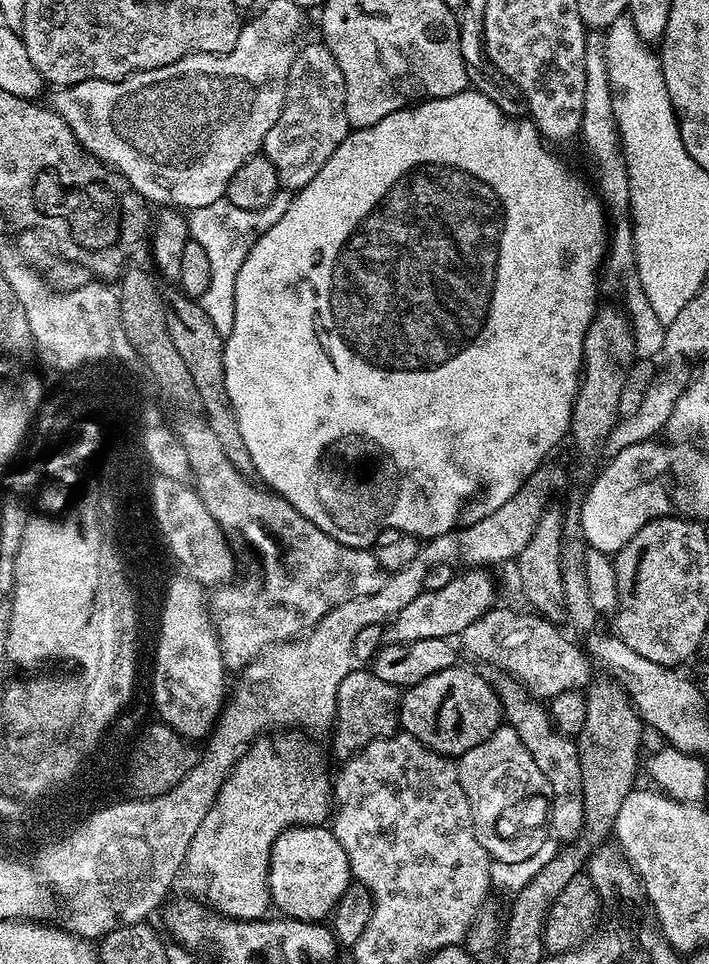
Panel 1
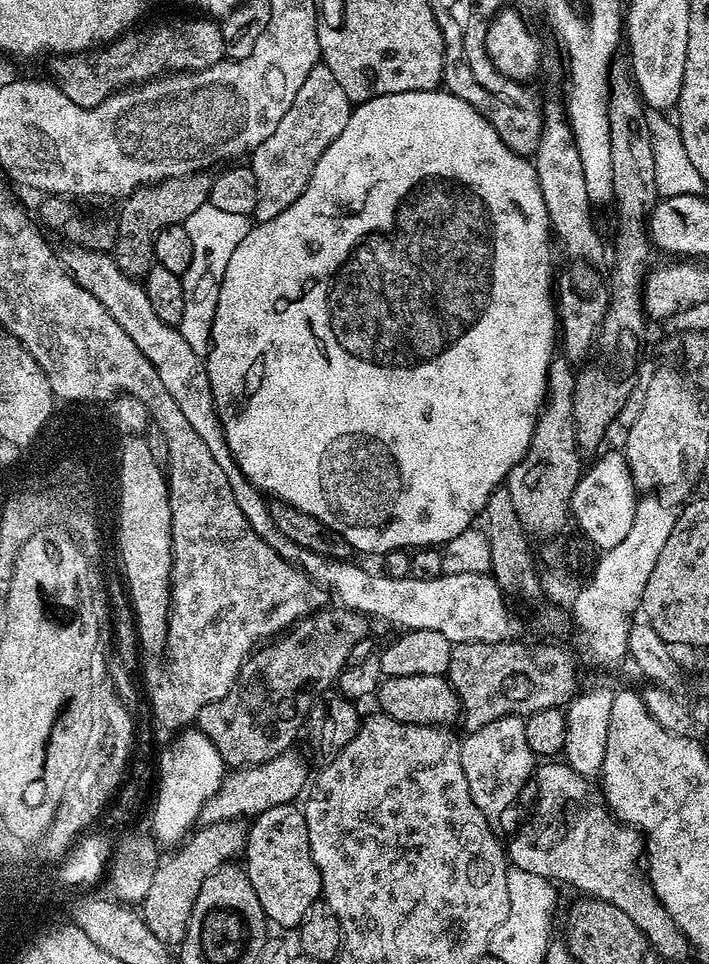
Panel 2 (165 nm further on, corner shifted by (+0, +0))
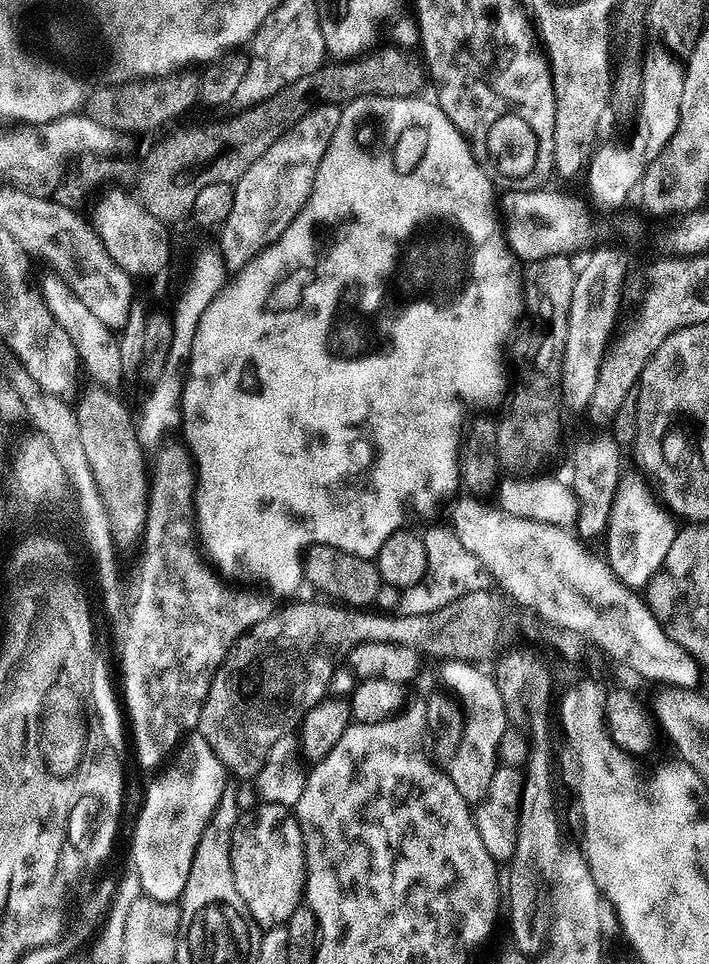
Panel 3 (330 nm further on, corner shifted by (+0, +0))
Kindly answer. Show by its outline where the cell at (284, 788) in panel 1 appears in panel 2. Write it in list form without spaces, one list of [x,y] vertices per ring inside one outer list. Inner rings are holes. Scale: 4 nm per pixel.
[[[216,818],[212,822],[205,828],[197,827],[179,847],[180,853],[161,863],[154,874],[150,892],[144,898],[142,915],[146,926],[150,926],[154,938],[158,938],[163,944],[179,945],[188,929],[192,907],[198,898],[198,890],[202,890],[204,879],[217,872],[223,864],[235,861],[244,851],[246,828],[239,819]]]

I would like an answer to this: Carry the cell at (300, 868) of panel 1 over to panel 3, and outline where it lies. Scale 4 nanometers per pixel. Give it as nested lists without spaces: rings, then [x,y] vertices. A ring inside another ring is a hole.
[[[261,803],[259,807],[248,825],[237,827],[232,833],[231,862],[234,886],[238,886],[242,902],[246,902],[256,925],[267,930],[287,925],[294,910],[302,906],[308,875],[295,811],[286,804]]]

